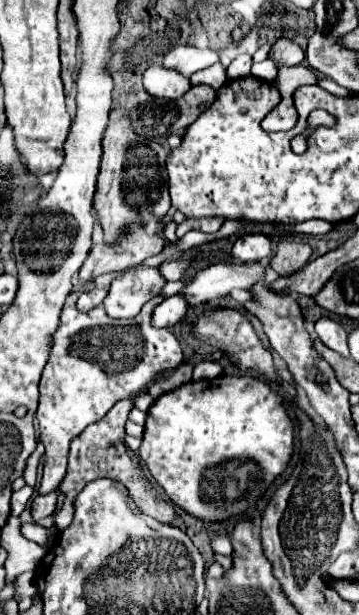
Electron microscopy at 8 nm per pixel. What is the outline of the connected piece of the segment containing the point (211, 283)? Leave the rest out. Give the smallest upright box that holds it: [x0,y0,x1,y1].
[179,259,269,307]

